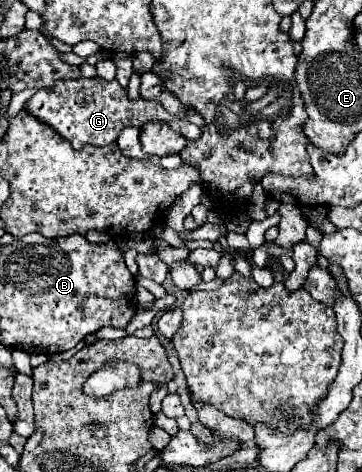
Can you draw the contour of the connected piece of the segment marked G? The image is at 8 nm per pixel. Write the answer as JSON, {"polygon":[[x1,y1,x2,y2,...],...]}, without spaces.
{"polygon":[[77,79,77,81,55,81,55,89,37,91,25,105,25,109,39,121,51,125,63,139,71,143,73,149,83,149,85,145,109,145,113,143,123,127,141,127,147,121,171,121,163,105,157,101,137,99,131,101,127,91,113,79]]}

